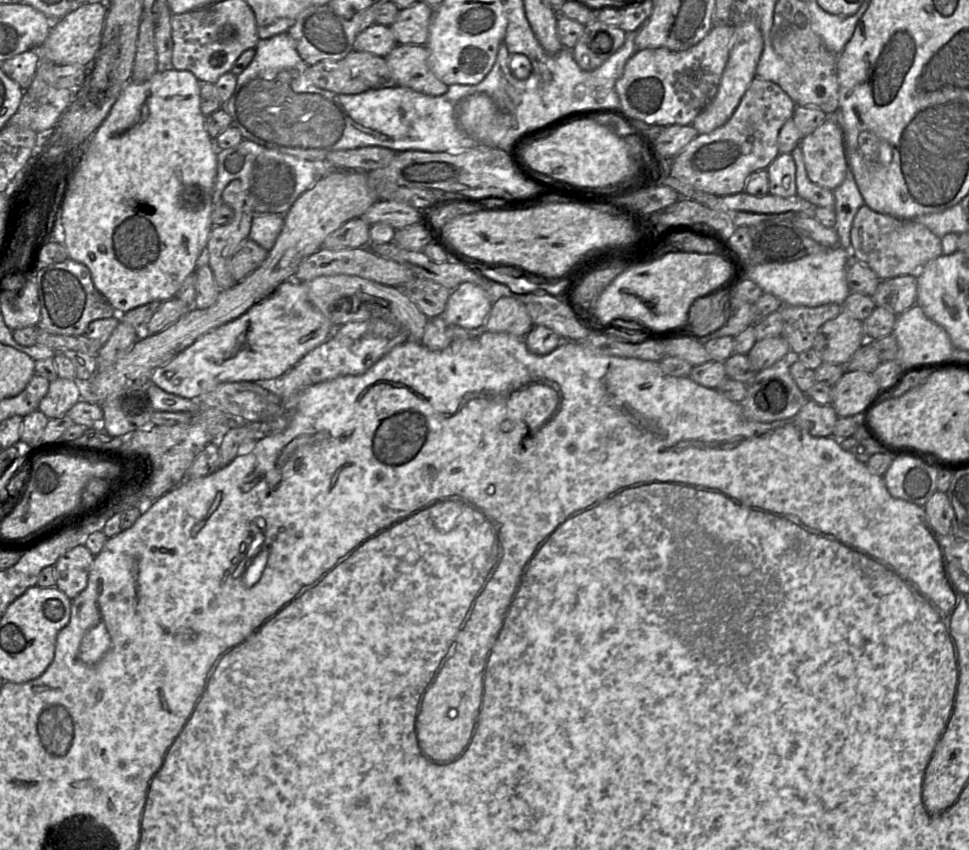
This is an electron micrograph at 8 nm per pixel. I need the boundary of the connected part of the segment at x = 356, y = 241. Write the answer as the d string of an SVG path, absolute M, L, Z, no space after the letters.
M362 218L351 219L329 234L324 240L322 248L341 250L366 247L370 243L370 226Z

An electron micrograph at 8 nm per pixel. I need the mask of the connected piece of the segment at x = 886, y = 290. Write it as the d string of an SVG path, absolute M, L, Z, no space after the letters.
M916 274L881 280L871 297L876 306L884 307L900 315L917 302Z

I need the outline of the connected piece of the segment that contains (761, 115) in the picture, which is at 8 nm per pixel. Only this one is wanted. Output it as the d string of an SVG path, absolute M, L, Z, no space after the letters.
M754 77L740 103L730 119L722 126L707 134L699 134L669 161L669 175L687 182L697 190L717 196L732 195L744 191L750 175L758 170L766 169L780 154L777 139L783 124L792 118L796 104L775 83Z

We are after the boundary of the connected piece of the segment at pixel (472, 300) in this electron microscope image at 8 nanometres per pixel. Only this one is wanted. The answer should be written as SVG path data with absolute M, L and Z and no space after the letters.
M464 282L451 290L445 311L441 315L448 322L481 331L490 314L493 300L482 287Z

